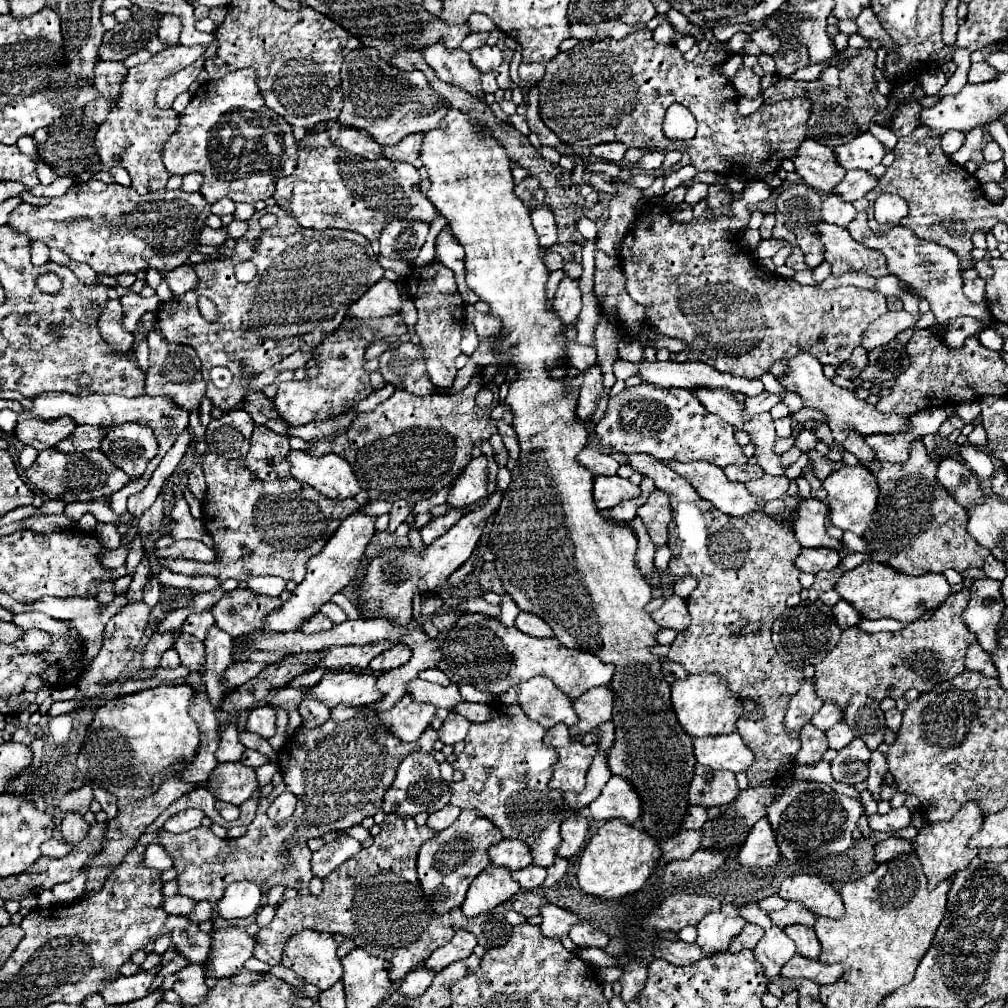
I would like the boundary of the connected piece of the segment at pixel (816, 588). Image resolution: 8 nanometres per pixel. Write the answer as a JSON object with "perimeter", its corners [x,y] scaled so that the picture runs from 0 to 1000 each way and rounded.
{"perimeter":[[[827,564],[827,566],[813,566],[813,568],[810,568],[810,576],[808,576],[808,580],[804,582],[804,594],[810,596],[812,590],[817,588],[817,586],[821,586],[821,584],[825,584],[829,576],[831,576],[829,564]]]}

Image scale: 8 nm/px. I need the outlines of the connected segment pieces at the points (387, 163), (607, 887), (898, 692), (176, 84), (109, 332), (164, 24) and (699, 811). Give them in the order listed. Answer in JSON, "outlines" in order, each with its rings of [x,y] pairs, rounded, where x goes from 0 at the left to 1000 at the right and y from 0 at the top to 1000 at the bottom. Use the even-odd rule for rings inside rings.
{"outlines":[[[[323,120],[302,136],[296,148],[296,166],[290,176],[276,178],[272,197],[298,225],[347,227],[365,239],[373,239],[381,221],[389,217],[417,217],[427,221],[435,215],[433,205],[411,186],[415,178],[415,168],[383,158],[379,146],[361,130]]],[[[615,813],[601,814],[581,838],[575,858],[573,858],[573,876],[575,882],[589,890],[611,892],[625,886],[631,886],[639,880],[641,872],[647,868],[651,854],[655,852],[653,836],[635,820],[619,816]]],[[[954,584],[952,588],[942,590],[921,616],[907,616],[901,618],[897,624],[889,628],[859,628],[851,620],[837,624],[833,630],[833,638],[810,660],[808,670],[808,682],[810,689],[815,695],[825,695],[833,703],[839,703],[843,697],[843,691],[849,688],[867,691],[867,695],[875,695],[879,691],[893,693],[901,684],[909,684],[911,688],[923,686],[929,678],[940,676],[956,666],[956,646],[960,640],[968,636],[964,626],[954,618],[954,606],[960,600],[960,584]]],[[[196,59],[194,63],[187,64],[185,68],[181,68],[181,70],[177,70],[177,72],[165,76],[165,78],[159,82],[157,90],[155,90],[155,104],[157,104],[159,108],[169,108],[171,102],[173,102],[173,98],[175,98],[179,92],[187,90],[187,86],[190,84],[190,80],[194,80],[194,76],[196,76],[196,72],[198,72],[200,66],[202,66],[202,59]]],[[[107,299],[97,314],[97,326],[101,336],[109,342],[109,348],[123,352],[133,340],[133,332],[125,330],[121,324],[121,303],[117,299]]],[[[163,15],[159,19],[159,29],[157,29],[159,41],[169,43],[169,45],[177,45],[179,31],[181,31],[181,23],[179,23],[179,19],[175,15]]],[[[690,799],[683,801],[683,809],[679,809],[679,822],[696,822],[700,814],[700,803]]]]}

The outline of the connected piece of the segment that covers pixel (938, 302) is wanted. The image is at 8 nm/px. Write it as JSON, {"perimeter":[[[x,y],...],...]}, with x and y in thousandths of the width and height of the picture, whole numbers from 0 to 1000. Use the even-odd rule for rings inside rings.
{"perimeter":[[[853,209],[849,213],[849,217],[843,221],[841,229],[851,241],[855,241],[863,247],[871,247],[881,257],[883,271],[889,273],[891,277],[899,279],[901,283],[907,283],[913,289],[913,295],[919,295],[923,299],[929,320],[938,320],[940,316],[950,316],[950,314],[956,314],[956,313],[972,316],[974,320],[984,318],[984,313],[982,313],[978,303],[968,303],[960,295],[956,295],[956,291],[954,291],[954,271],[950,267],[950,255],[942,247],[938,247],[935,243],[929,243],[925,239],[915,239],[915,237],[907,235],[903,227],[897,227],[897,225],[891,225],[891,223],[885,225],[883,229],[879,229],[879,233],[869,235],[867,229],[861,225],[861,215],[859,215],[857,209]]]}

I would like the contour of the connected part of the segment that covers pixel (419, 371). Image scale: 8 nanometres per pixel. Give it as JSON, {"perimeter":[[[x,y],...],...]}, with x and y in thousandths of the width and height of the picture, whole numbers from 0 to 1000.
{"perimeter":[[[399,340],[395,346],[381,348],[377,352],[377,370],[383,380],[417,394],[433,388],[423,370],[421,348],[411,340]]]}

